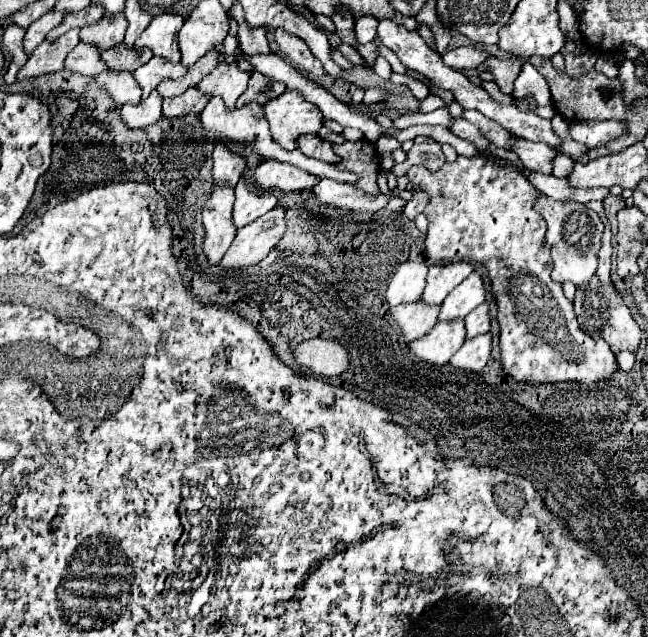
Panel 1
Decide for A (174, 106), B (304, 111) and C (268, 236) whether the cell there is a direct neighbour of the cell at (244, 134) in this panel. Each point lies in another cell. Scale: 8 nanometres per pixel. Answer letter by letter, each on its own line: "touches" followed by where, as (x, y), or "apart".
A: touches (204, 106)
B: touches (271, 135)
C: apart

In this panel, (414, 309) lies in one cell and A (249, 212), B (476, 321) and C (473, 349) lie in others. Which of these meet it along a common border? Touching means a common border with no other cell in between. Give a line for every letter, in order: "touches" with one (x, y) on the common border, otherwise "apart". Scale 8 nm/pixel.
A: apart
B: apart
C: apart

